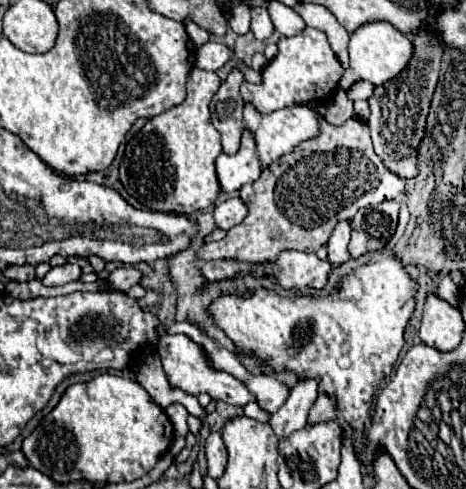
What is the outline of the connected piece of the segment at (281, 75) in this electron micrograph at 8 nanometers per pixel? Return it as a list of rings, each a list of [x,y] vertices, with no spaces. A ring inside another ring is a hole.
[[[306,28],[294,38],[280,38],[278,56],[270,60],[262,70],[262,82],[250,84],[242,82],[240,94],[244,102],[250,102],[260,114],[270,114],[278,108],[296,104],[328,104],[332,94],[344,74],[340,60],[336,58],[324,32],[316,28]]]

